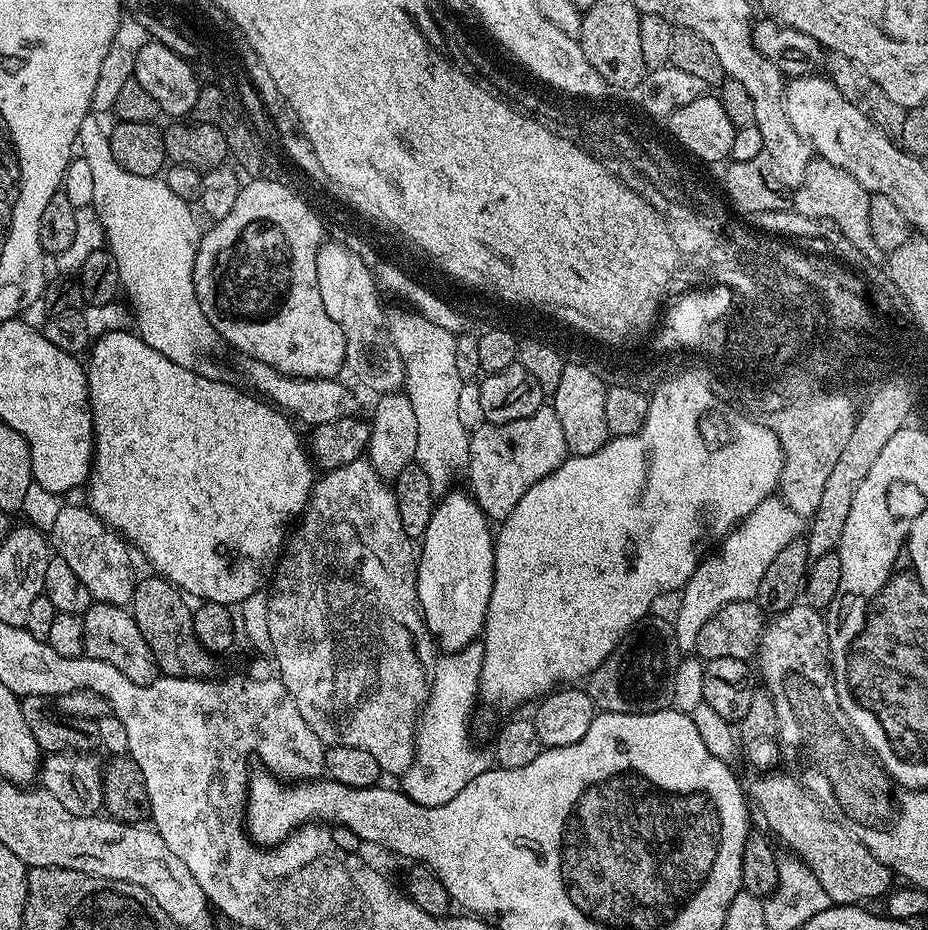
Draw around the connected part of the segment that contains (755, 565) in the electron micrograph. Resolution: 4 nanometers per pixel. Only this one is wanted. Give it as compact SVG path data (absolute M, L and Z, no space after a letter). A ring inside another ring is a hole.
M779 495L768 496L746 518L740 521L723 540L719 541L716 553L705 555L688 580L680 605L676 608L676 645L681 653L695 653L698 632L722 606L739 600L755 600L758 594L758 582L762 582L762 574L766 574L770 562L790 542L801 539L806 524L801 516L794 514L790 506Z

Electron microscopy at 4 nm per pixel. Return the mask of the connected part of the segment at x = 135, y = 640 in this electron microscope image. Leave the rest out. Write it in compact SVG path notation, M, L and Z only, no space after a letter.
M93 602L84 613L84 655L98 662L110 662L114 670L122 670L126 678L135 684L149 684L158 675L156 659L138 630L138 622L132 617L127 607L118 604Z

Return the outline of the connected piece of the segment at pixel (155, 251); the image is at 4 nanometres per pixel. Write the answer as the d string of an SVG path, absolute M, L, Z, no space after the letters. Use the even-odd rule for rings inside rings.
M89 114L78 130L78 155L86 158L94 178L91 207L96 209L104 227L106 247L114 254L114 262L118 262L120 287L123 295L128 295L132 312L136 315L135 331L146 342L146 346L154 346L154 350L158 350L158 354L166 354L170 362L193 368L203 376L215 377L216 368L208 361L207 352L218 344L218 337L214 326L210 326L210 318L202 314L202 306L194 290L194 262L202 228L196 225L196 220L192 217L193 205L178 198L178 194L174 194L174 190L170 190L170 186L166 186L162 178L130 174L130 170L118 166L114 150L110 150L109 133L95 119L99 120L95 115Z

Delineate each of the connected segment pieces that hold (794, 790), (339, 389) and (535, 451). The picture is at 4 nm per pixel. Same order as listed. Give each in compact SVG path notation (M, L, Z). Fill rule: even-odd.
M780 771L757 775L752 792L750 788L751 803L760 807L760 816L768 823L767 831L786 847L793 848L795 857L818 878L833 905L859 905L868 902L864 900L871 896L883 897L893 887L894 873L878 862L878 858L874 858L874 854L870 854L870 850L866 850L866 846L855 840L841 824L831 818L819 820L816 817L822 812L819 802L801 786L795 775Z
M248 360L245 365L244 376L253 384L251 387L261 397L267 398L289 417L295 418L297 421L300 419L302 423L308 424L307 426L334 422L339 416L357 415L356 396L342 381L336 380L340 378L304 380L301 376L282 374L274 366L266 366L266 362Z
M550 406L539 408L530 418L518 418L518 422L505 424L485 423L471 433L468 441L468 463L466 473L472 483L470 495L489 521L505 520L518 506L518 498L542 478L546 478L570 453L566 446L566 434L562 434L562 422Z

